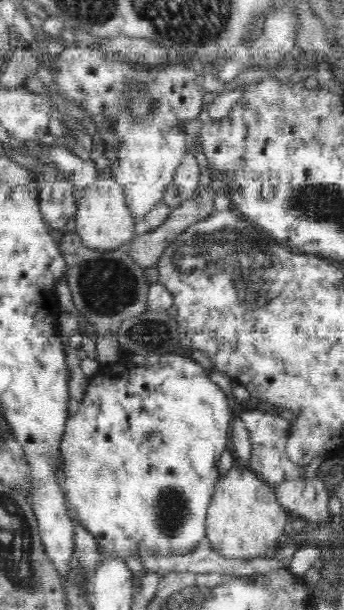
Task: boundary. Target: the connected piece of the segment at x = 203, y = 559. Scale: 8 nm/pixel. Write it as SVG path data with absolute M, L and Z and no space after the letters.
M203 539L197 548L192 553L186 555L171 555L171 556L155 556L155 555L141 555L138 557L143 564L144 569L149 573L159 573L164 575L166 573L177 572L191 572L191 573L213 573L219 572L222 574L231 574L232 576L253 576L255 573L269 573L269 571L277 571L277 569L285 569L288 567L290 560L283 562L279 561L277 557L264 557L262 559L256 558L253 560L238 560L233 558L226 558L221 556L217 551L211 548L211 544L207 539Z

